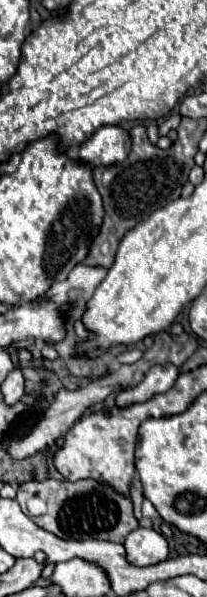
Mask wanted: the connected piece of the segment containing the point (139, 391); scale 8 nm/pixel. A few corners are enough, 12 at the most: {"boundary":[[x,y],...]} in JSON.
{"boundary":[[162,364],[144,380],[118,394],[116,404],[128,406],[168,392],[180,368]]}

